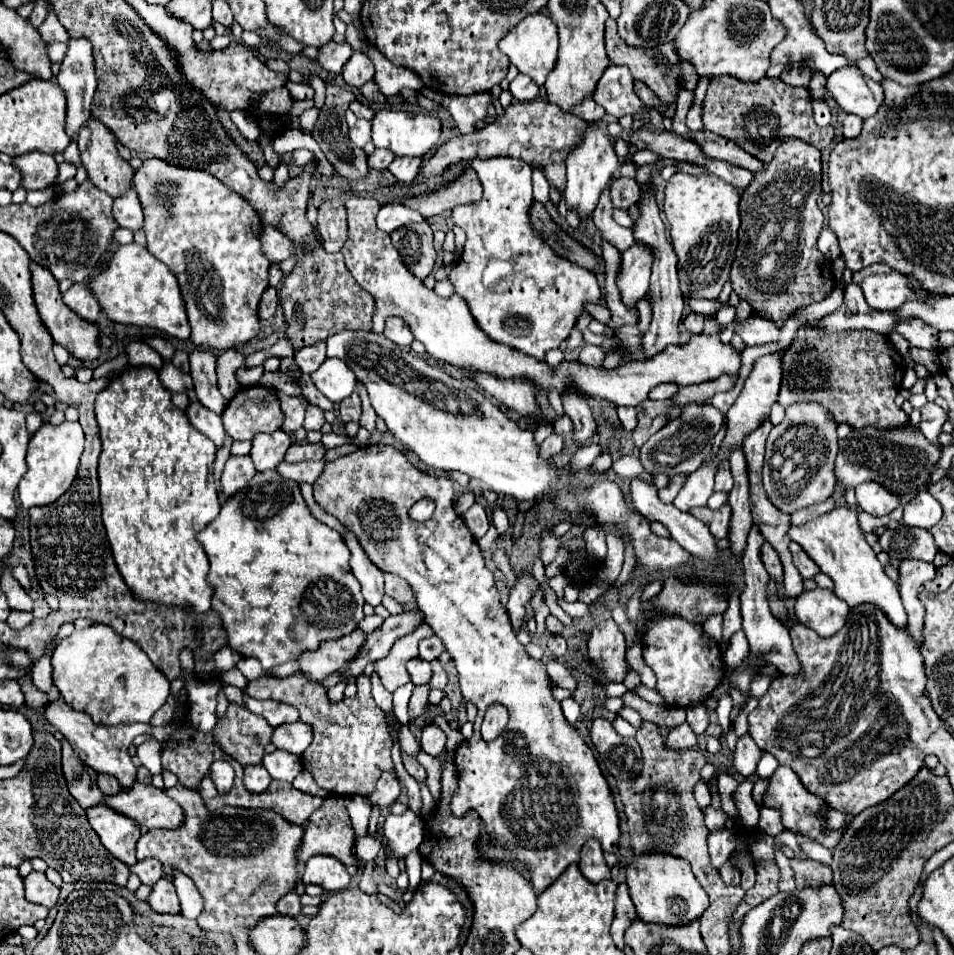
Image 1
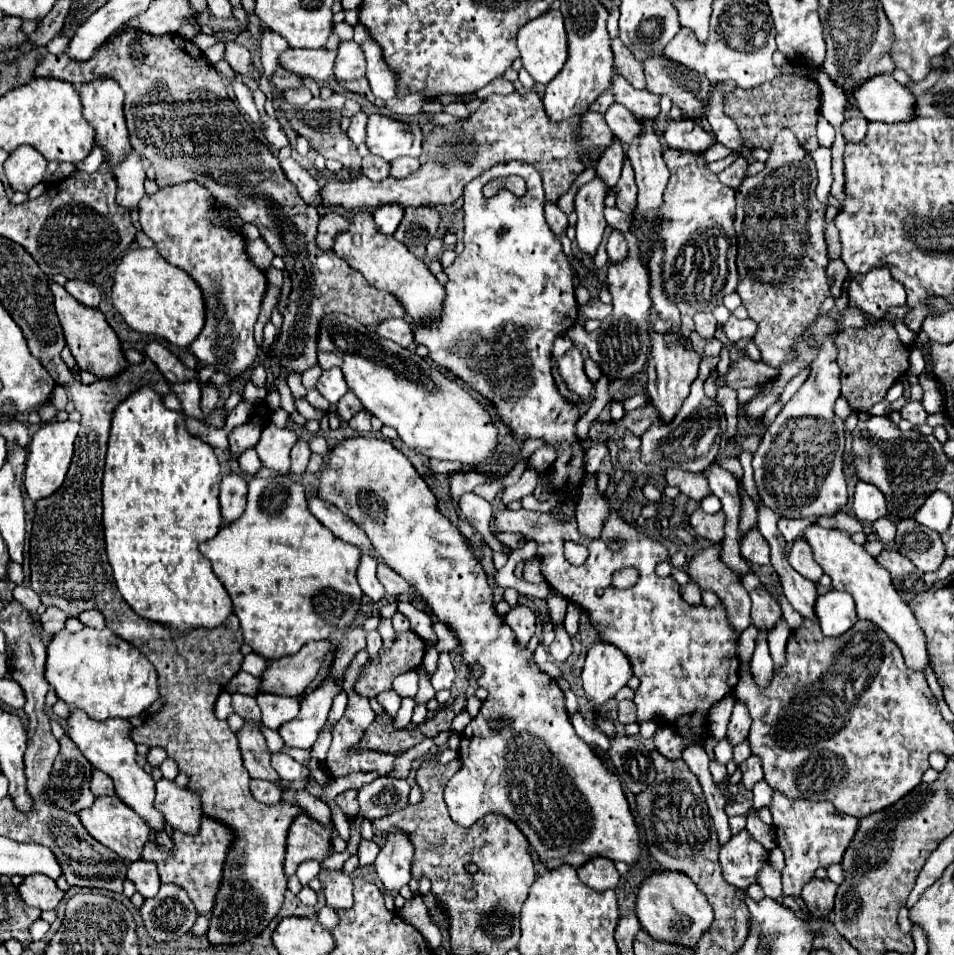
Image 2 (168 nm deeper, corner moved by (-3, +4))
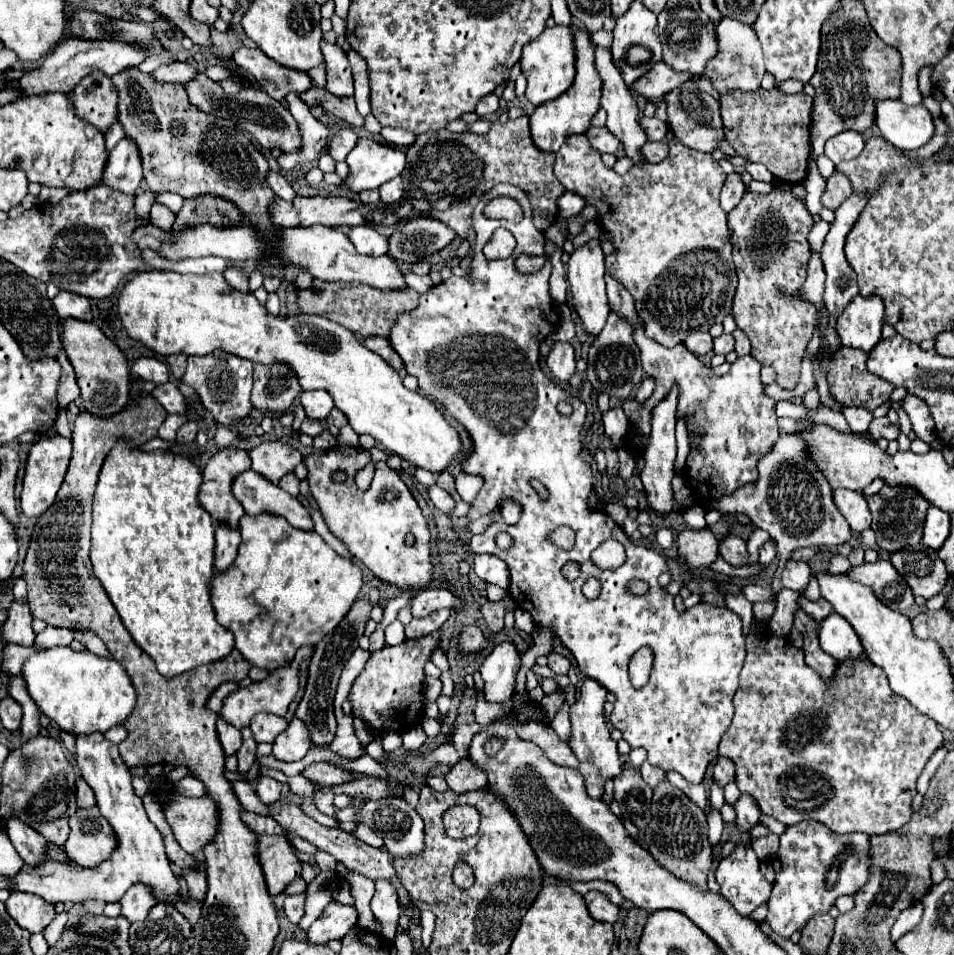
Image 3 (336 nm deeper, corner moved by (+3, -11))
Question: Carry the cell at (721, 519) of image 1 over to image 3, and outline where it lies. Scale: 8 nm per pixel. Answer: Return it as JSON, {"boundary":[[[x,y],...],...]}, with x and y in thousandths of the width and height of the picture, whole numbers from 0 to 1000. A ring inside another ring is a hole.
{"boundary":[[[717,554],[709,562],[709,573],[719,583],[719,590],[730,596],[740,596],[753,585],[753,564],[742,554]]]}

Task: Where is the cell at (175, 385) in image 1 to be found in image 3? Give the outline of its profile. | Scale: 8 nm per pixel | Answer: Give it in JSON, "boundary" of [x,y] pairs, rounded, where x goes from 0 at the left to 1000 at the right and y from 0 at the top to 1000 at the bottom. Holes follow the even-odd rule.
{"boundary":[[[145,374],[138,378],[138,391],[149,395],[151,399],[159,399],[161,403],[172,403],[178,399],[178,391],[172,378],[164,374]]]}

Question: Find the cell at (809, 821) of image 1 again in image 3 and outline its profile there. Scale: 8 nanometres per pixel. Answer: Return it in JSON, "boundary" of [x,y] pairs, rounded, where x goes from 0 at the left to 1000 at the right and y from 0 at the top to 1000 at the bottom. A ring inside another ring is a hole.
{"boundary":[[[843,860],[824,866],[824,870],[818,874],[818,889],[813,891],[813,902],[809,902],[813,910],[813,925],[807,937],[807,952],[803,958],[803,964],[807,971],[818,977],[820,981],[828,981],[832,975],[839,975],[847,962],[851,962],[855,956],[868,956],[868,952],[874,948],[876,939],[881,937],[895,937],[904,925],[908,925],[910,908],[912,908],[912,895],[910,895],[910,874],[904,872],[887,872],[876,874],[866,864],[855,860]]]}

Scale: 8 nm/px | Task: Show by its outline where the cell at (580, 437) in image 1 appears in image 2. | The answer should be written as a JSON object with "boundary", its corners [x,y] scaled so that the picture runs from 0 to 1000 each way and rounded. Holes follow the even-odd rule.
{"boundary":[[[600,362],[595,369],[591,369],[585,375],[585,390],[589,392],[593,404],[604,410],[610,417],[616,417],[618,408],[623,406],[623,402],[616,398],[616,394],[612,392],[612,383],[610,383],[610,371],[604,362]]]}

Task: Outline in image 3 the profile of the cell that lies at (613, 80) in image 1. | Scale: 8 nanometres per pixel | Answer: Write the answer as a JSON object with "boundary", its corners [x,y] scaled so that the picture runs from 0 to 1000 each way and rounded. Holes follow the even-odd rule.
{"boundary":[[[673,123],[671,125],[671,133],[675,135],[675,139],[679,141],[681,148],[694,148],[698,137],[700,137],[700,131],[690,127],[688,123]]]}

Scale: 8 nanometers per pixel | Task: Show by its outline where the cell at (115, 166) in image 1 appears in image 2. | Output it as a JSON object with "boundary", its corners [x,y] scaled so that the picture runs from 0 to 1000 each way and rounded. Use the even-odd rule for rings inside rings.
{"boundary":[[[105,82],[105,84],[96,84],[92,88],[86,88],[82,94],[84,94],[86,111],[88,111],[88,124],[99,132],[101,149],[111,157],[111,165],[117,170],[128,168],[138,157],[138,153],[134,149],[130,119],[128,119],[128,109],[130,109],[128,92],[122,88],[122,84]]]}

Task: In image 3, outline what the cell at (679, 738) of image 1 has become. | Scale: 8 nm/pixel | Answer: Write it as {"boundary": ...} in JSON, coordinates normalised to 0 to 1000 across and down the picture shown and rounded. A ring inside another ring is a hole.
{"boundary":[[[675,797],[675,799],[673,799],[671,809],[673,809],[675,818],[677,818],[681,824],[688,824],[692,818],[696,818],[696,816],[698,816],[698,807],[696,807],[696,805],[692,805],[692,803],[681,801],[679,797]]]}

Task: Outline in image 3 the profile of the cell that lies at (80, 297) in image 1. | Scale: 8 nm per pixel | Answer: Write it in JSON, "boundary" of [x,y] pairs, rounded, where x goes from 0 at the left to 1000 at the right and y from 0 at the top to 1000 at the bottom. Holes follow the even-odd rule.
{"boundary":[[[63,305],[57,313],[55,313],[57,324],[63,330],[63,338],[69,332],[78,332],[78,334],[86,334],[86,336],[96,336],[96,324],[94,324],[94,315],[86,309],[73,309],[71,305]]]}

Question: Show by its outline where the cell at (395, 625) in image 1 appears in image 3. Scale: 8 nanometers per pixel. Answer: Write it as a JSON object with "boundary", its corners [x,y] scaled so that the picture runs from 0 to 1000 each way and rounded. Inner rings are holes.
{"boundary":[[[308,751],[304,755],[304,761],[287,776],[287,793],[294,797],[314,797],[325,782],[327,774],[321,757]]]}

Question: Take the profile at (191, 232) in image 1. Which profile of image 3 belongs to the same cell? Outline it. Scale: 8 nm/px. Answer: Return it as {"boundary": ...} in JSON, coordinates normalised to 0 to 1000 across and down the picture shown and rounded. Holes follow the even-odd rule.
{"boundary":[[[233,365],[216,374],[197,374],[197,386],[191,395],[191,401],[208,409],[212,424],[220,430],[224,441],[231,445],[241,445],[245,439],[258,437],[264,428],[262,409],[264,409],[264,380],[249,372],[241,372]]]}

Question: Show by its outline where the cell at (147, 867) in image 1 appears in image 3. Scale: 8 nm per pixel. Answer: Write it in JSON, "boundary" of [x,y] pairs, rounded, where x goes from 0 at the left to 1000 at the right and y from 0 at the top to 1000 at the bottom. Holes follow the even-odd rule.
{"boundary":[[[140,925],[126,941],[126,948],[128,948],[128,958],[140,966],[153,962],[155,954],[164,948],[164,939],[153,925]]]}

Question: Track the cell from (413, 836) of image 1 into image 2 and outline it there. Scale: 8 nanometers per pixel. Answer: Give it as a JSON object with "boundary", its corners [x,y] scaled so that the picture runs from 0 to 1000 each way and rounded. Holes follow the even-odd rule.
{"boundary":[[[419,869],[407,873],[407,882],[400,886],[398,894],[392,901],[392,911],[403,926],[403,932],[415,936],[421,928],[430,924],[430,905],[432,905],[432,882]]]}

